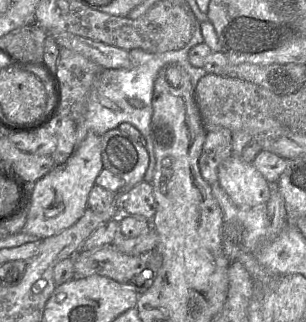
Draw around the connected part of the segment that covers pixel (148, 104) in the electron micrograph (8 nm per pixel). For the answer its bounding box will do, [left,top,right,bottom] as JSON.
[75,19,207,183]

